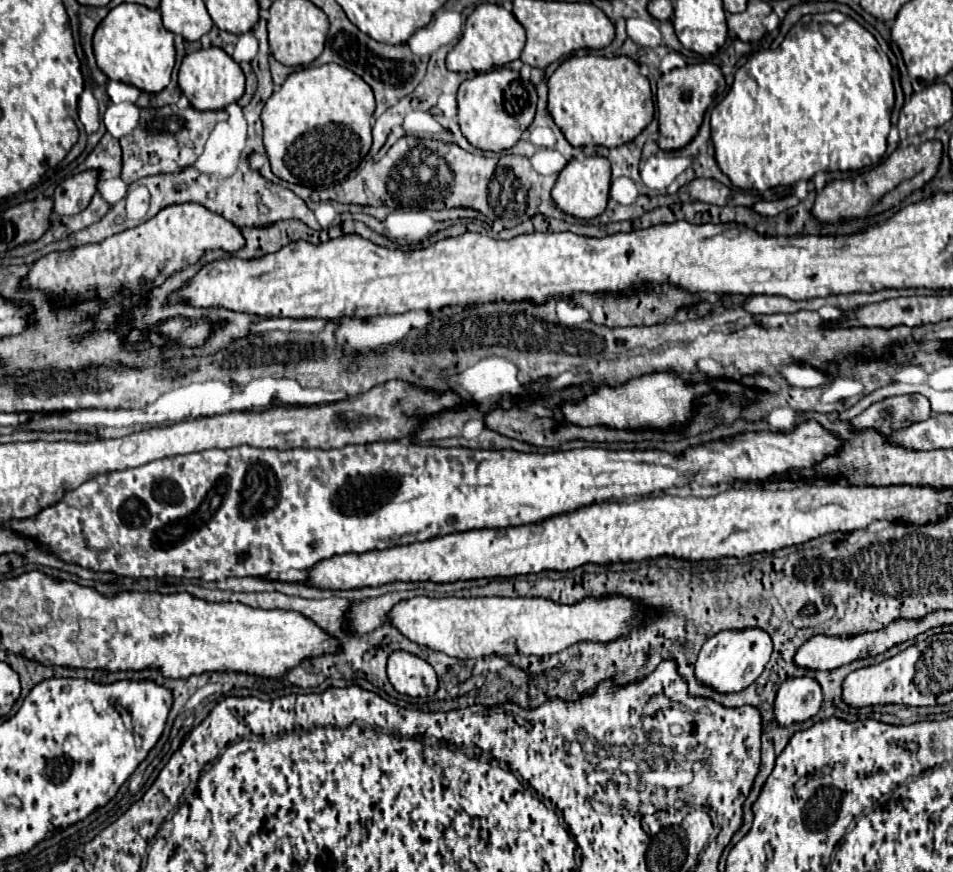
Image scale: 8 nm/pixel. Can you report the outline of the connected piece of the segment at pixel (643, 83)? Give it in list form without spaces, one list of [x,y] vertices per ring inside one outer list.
[[[583,55],[565,59],[555,73],[549,77],[549,113],[555,125],[563,131],[565,139],[573,147],[585,145],[603,145],[603,147],[619,147],[633,141],[653,119],[653,95],[647,77],[641,75],[639,65],[629,57],[599,57],[599,55]]]

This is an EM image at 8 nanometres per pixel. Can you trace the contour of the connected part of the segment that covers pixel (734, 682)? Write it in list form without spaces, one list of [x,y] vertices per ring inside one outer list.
[[[749,627],[741,631],[735,629],[719,631],[713,637],[709,637],[701,647],[701,653],[695,663],[695,675],[701,683],[717,689],[719,693],[741,691],[749,687],[763,673],[771,653],[773,653],[773,641],[769,633],[765,633],[763,629]]]

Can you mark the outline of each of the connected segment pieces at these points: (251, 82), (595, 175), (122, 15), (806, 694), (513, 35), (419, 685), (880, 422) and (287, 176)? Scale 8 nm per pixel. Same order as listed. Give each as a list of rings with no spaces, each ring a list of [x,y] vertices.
[[[241,63],[241,69],[243,69],[245,77],[247,77],[247,89],[245,89],[243,97],[241,97],[237,103],[239,103],[241,107],[245,107],[245,105],[251,101],[251,97],[253,97],[255,89],[257,89],[257,77],[255,77],[255,73],[253,73],[253,69],[251,69],[251,65],[249,65],[249,63]]]
[[[585,157],[585,159],[573,159],[567,163],[567,167],[559,173],[557,183],[553,187],[553,199],[557,203],[557,207],[573,217],[581,217],[581,219],[593,219],[597,215],[601,215],[607,207],[607,199],[609,199],[609,175],[611,175],[611,167],[609,161],[605,157]]]
[[[121,3],[107,13],[93,35],[93,51],[97,67],[115,81],[135,85],[147,93],[159,93],[169,85],[175,65],[175,35],[161,23],[155,9],[137,3]]]
[[[789,677],[781,683],[775,699],[775,717],[779,723],[793,725],[811,719],[823,703],[821,685],[813,677]]]
[[[483,3],[467,17],[463,37],[447,55],[447,69],[457,73],[459,71],[483,73],[489,71],[491,67],[505,65],[519,59],[523,47],[525,47],[525,29],[517,21],[517,17],[499,5]]]
[[[393,651],[387,661],[387,675],[391,685],[411,697],[427,697],[437,691],[437,673],[433,667],[407,651]]]
[[[897,395],[887,397],[879,403],[873,403],[867,411],[851,421],[855,429],[879,429],[879,427],[895,427],[901,419],[927,419],[931,413],[929,399],[915,395]]]
[[[327,63],[291,73],[261,111],[263,143],[271,171],[287,183],[311,189],[343,181],[371,149],[373,113],[375,97],[371,87],[347,67]]]

